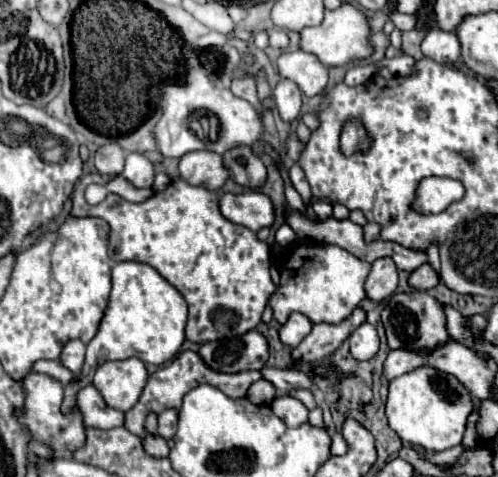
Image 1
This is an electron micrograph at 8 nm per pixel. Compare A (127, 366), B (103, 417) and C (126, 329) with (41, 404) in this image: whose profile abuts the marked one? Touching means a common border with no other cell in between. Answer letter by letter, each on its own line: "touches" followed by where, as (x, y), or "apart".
A: apart
B: touches (81, 416)
C: touches (62, 401)

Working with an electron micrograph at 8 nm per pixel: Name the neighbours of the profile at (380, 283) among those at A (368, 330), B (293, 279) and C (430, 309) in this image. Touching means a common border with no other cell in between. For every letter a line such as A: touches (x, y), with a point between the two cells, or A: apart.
A: apart
B: touches (365, 280)
C: touches (391, 294)

